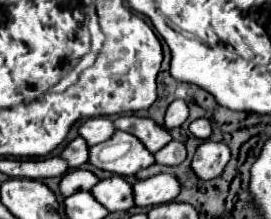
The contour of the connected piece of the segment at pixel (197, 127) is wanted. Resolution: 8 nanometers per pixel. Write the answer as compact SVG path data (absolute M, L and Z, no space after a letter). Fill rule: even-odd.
M198 118L198 120L194 120L194 122L190 122L190 126L188 126L188 130L196 136L196 138L202 138L202 140L206 140L210 134L212 134L212 128L210 128L210 122L206 120L206 118Z

